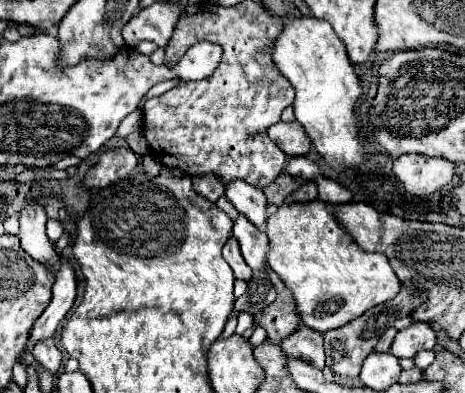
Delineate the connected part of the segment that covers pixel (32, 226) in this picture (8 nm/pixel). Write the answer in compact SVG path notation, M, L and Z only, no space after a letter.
M29 200L19 214L19 240L21 248L31 254L37 262L51 266L53 270L59 270L59 256L51 244L51 240L45 234L45 222L47 214L45 208L33 200Z

